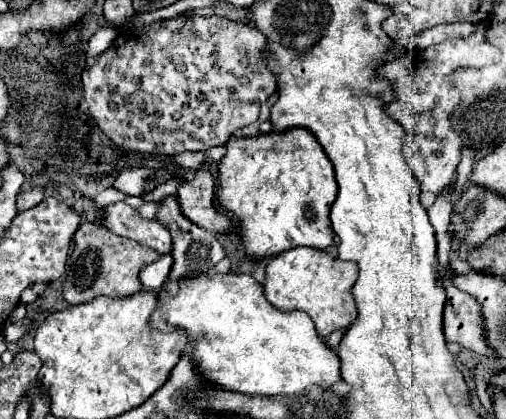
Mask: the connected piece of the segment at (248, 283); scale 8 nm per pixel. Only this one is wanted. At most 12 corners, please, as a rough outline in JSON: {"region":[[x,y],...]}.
{"region":[[251,275],[169,281],[151,325],[183,327],[207,381],[281,397],[341,381],[305,311]]}

